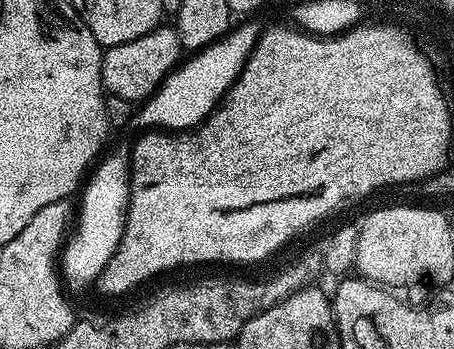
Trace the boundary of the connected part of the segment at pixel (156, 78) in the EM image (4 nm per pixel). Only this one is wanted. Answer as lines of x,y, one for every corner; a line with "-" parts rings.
160,25
129,44
108,46
102,54
102,88
110,96
134,103
142,102
151,97
167,75
173,71
180,60
180,53
183,53
183,46
178,39
176,28
167,25

